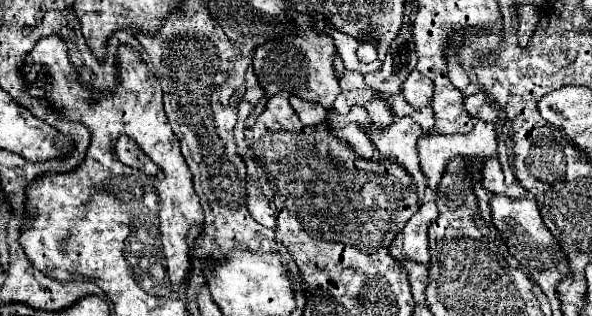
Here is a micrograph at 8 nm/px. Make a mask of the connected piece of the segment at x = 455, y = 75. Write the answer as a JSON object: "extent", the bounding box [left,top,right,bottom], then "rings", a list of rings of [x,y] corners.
{"extent":[448,61,470,89],"rings":[[[452,61],[450,65],[448,65],[448,75],[450,75],[450,83],[454,85],[454,87],[460,87],[460,89],[464,89],[470,81],[468,81],[468,75],[464,73],[464,69],[456,63],[456,61]]]}

